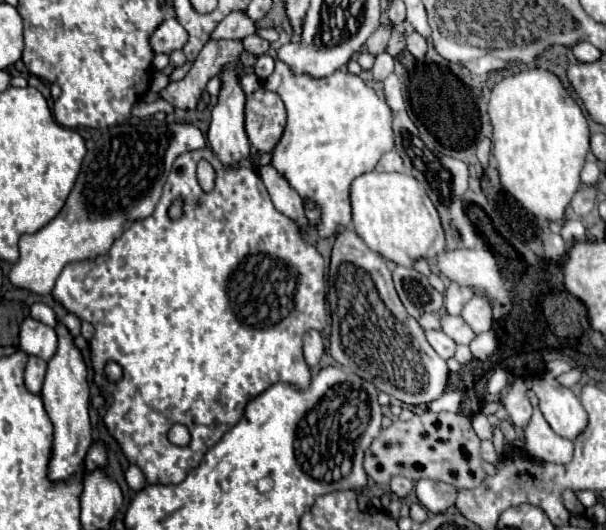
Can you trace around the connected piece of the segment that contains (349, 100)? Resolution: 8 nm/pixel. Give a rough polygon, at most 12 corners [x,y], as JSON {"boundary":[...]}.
{"boundary":[[282,61],[264,81],[288,111],[272,149],[320,211],[352,223],[350,183],[394,147],[390,107],[348,71]]}

